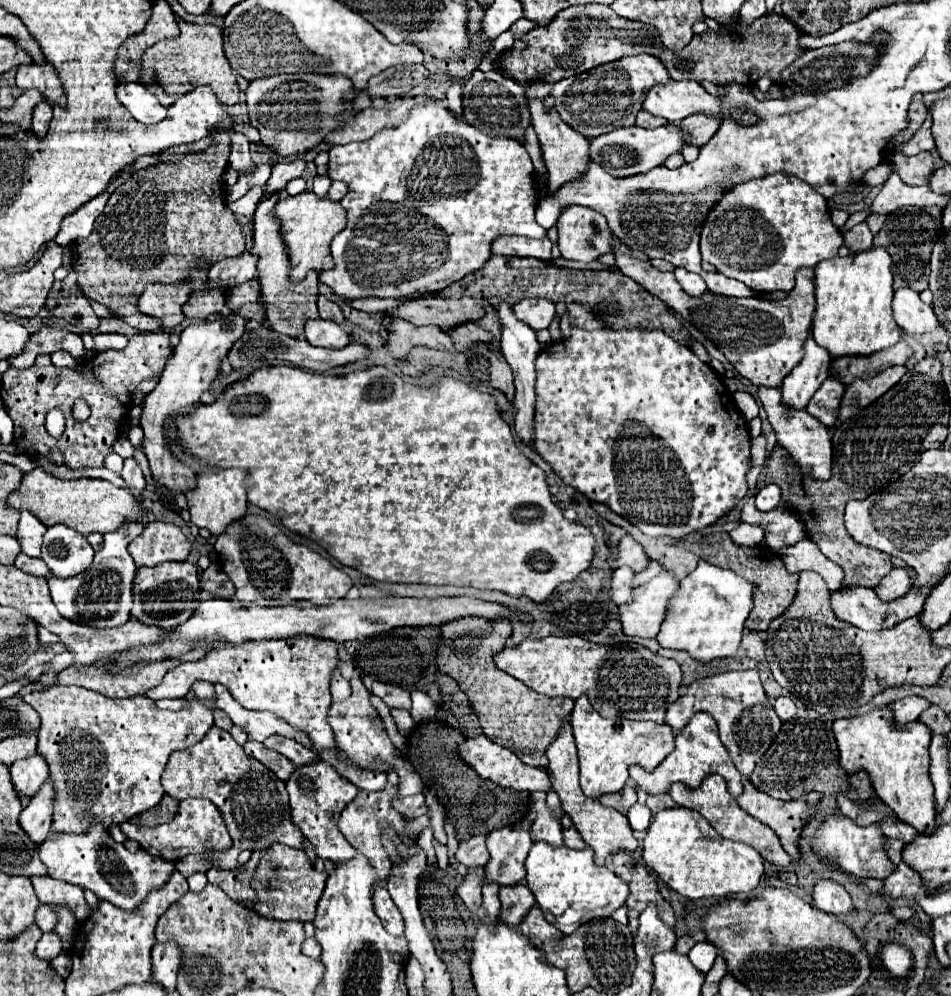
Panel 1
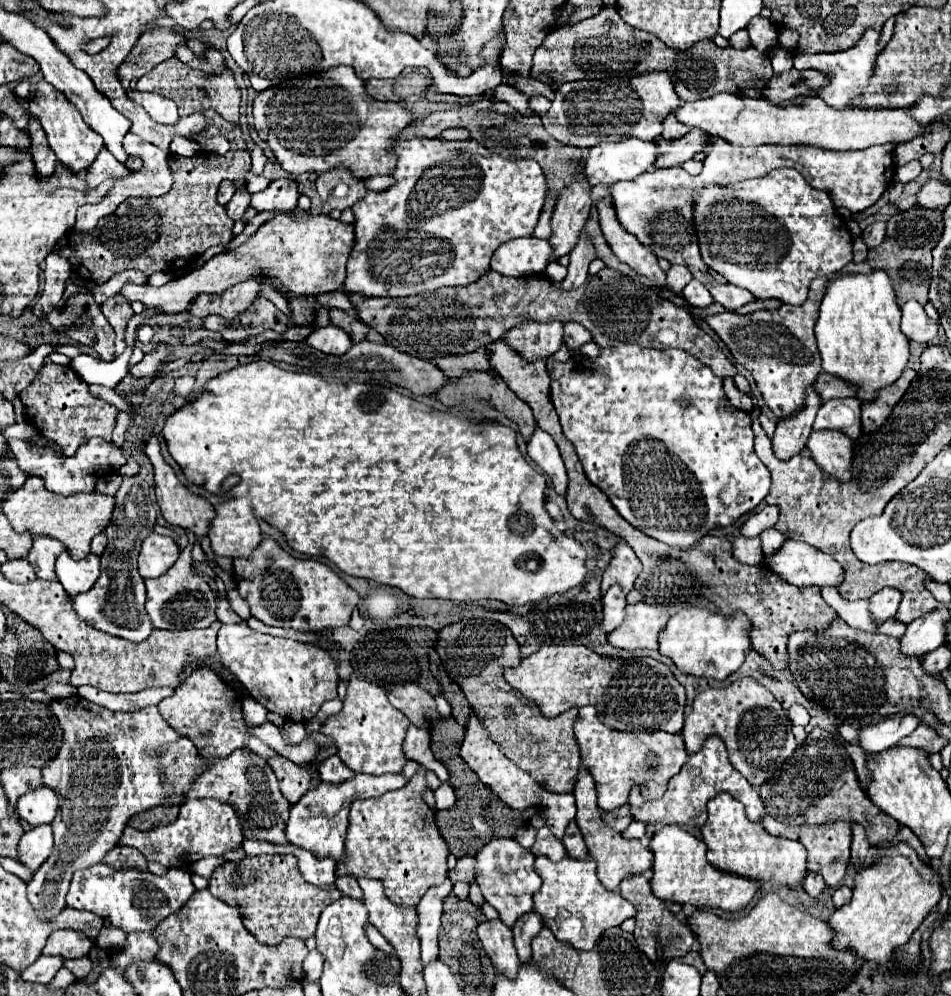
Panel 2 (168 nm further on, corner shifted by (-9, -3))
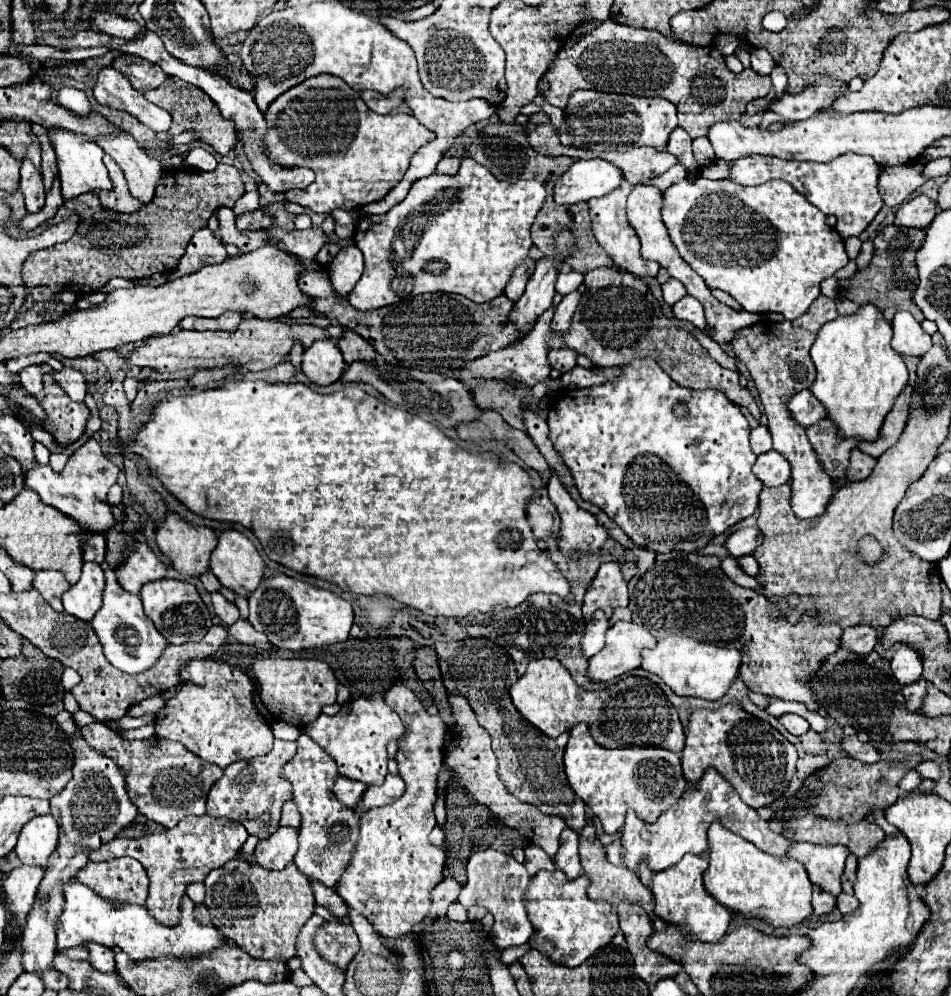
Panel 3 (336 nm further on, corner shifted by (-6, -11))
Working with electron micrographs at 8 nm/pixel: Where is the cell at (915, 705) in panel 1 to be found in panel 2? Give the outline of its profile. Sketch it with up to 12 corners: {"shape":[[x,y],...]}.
{"shape":[[894,715],[864,727],[860,745],[868,753],[884,751],[908,737],[920,719]]}

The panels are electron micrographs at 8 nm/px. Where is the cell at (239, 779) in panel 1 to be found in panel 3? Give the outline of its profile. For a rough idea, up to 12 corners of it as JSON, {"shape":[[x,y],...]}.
{"shape":[[297,745],[231,763],[209,791],[207,815],[259,839],[279,829],[293,797],[283,773]]}

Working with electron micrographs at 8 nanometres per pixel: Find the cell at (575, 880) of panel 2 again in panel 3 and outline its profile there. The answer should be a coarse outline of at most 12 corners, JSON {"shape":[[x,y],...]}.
{"shape":[[539,871],[523,897],[529,945],[579,967],[619,931],[585,875]]}

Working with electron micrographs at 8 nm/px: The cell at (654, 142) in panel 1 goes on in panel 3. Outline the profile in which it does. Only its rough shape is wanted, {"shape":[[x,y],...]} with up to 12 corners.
{"shape":[[575,161],[557,181],[557,205],[603,197],[623,183],[609,161]]}

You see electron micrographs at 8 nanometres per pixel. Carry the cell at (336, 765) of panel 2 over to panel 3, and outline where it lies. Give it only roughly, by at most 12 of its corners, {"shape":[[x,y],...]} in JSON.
{"shape":[[337,777],[337,799],[351,809],[359,807],[365,789],[361,781]]}

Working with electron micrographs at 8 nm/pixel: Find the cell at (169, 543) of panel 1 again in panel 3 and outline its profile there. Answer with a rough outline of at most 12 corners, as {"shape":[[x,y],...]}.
{"shape":[[135,543],[115,569],[119,585],[139,593],[167,567],[145,543]]}

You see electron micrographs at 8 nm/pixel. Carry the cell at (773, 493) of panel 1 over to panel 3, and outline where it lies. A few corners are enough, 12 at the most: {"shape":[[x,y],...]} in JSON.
{"shape":[[755,527],[733,531],[725,547],[733,557],[751,555],[761,545]]}

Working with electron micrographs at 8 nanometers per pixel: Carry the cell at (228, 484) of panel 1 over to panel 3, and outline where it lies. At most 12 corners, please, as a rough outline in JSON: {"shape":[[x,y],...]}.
{"shape":[[229,529],[211,553],[223,587],[247,599],[265,563],[245,535]]}

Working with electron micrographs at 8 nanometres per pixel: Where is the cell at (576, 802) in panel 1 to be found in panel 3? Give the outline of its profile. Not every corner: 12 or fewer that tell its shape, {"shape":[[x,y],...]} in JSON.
{"shape":[[591,821],[579,835],[579,859],[593,901],[647,903],[637,873],[611,865]]}

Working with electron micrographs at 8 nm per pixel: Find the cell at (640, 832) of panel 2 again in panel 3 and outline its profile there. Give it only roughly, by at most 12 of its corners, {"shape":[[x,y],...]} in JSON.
{"shape":[[621,841],[605,847],[609,863],[621,865]]}

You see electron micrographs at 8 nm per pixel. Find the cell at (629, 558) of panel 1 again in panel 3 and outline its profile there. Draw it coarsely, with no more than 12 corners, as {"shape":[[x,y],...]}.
{"shape":[[603,563],[587,587],[581,611],[627,607],[619,565]]}

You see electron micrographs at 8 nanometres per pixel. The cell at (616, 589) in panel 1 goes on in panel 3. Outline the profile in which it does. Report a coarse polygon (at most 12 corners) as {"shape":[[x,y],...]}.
{"shape":[[597,611],[579,641],[581,655],[593,657],[605,645],[609,621]]}

